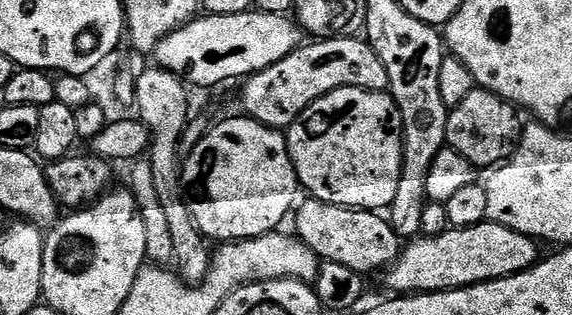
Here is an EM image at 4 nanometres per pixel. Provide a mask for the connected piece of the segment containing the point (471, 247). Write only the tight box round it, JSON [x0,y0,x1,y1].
[383,220,539,296]

